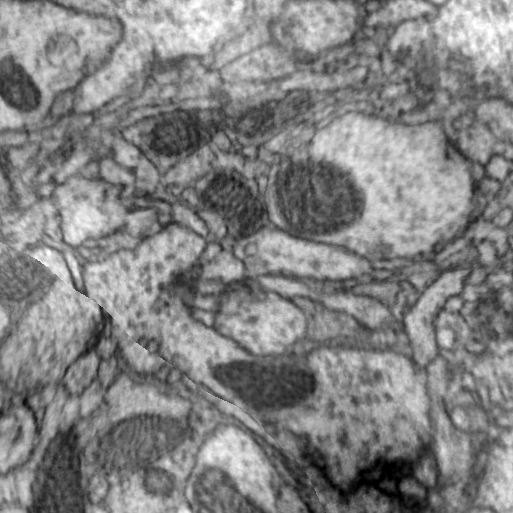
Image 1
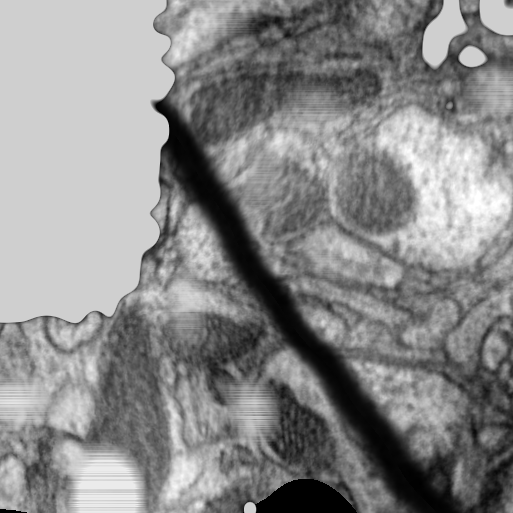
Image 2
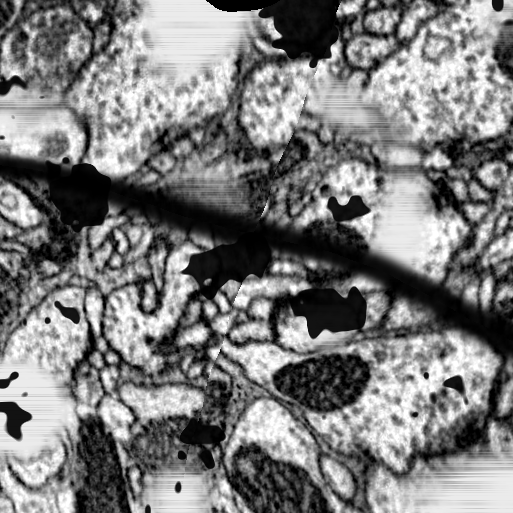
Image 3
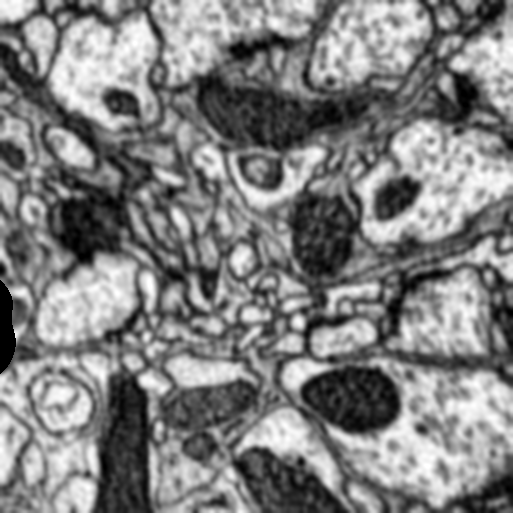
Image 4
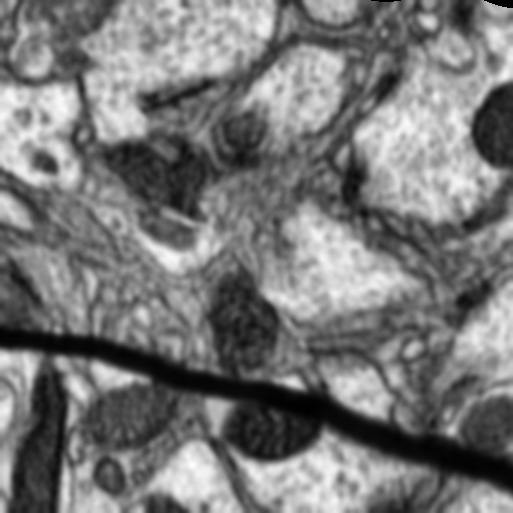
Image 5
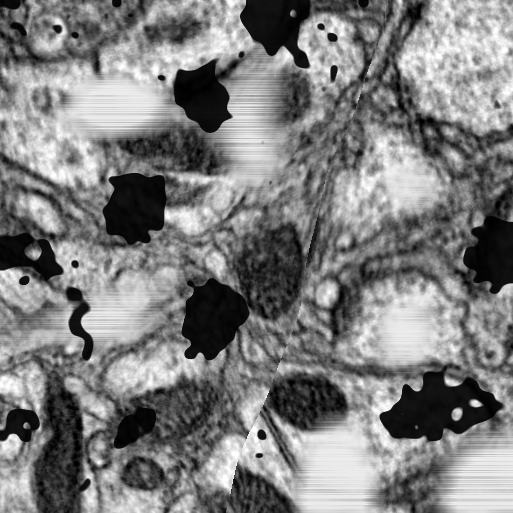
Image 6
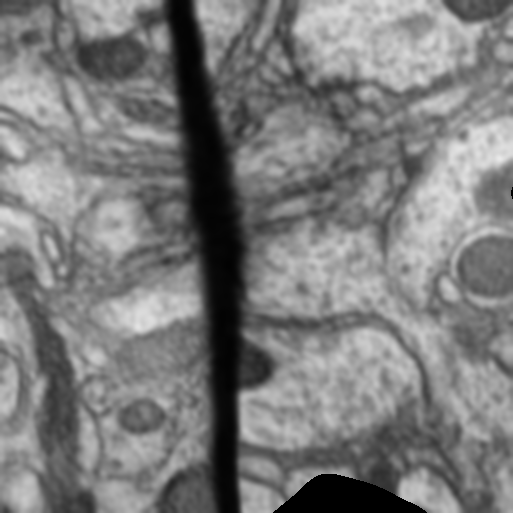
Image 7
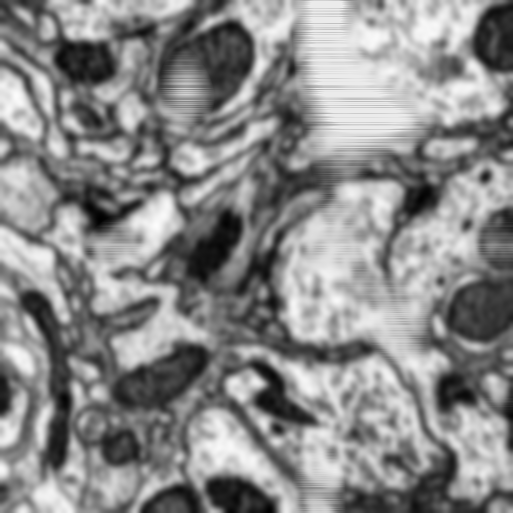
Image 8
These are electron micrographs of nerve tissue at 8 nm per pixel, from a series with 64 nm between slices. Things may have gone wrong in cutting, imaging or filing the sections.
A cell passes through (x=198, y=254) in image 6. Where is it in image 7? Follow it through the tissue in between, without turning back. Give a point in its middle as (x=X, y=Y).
(x=45, y=183)

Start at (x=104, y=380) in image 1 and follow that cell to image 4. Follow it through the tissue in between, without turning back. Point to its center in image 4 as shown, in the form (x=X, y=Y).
(x=157, y=349)

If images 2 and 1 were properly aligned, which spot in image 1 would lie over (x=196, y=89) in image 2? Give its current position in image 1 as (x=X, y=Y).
(x=137, y=117)

